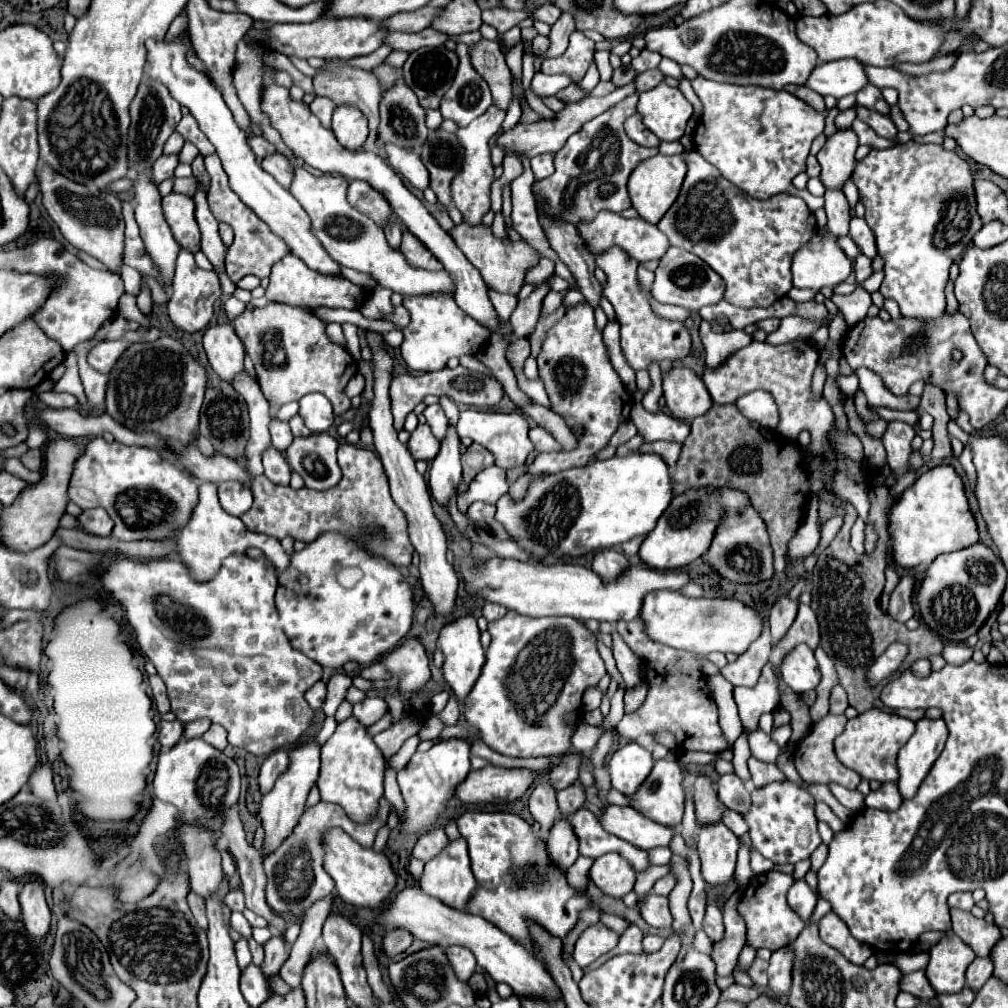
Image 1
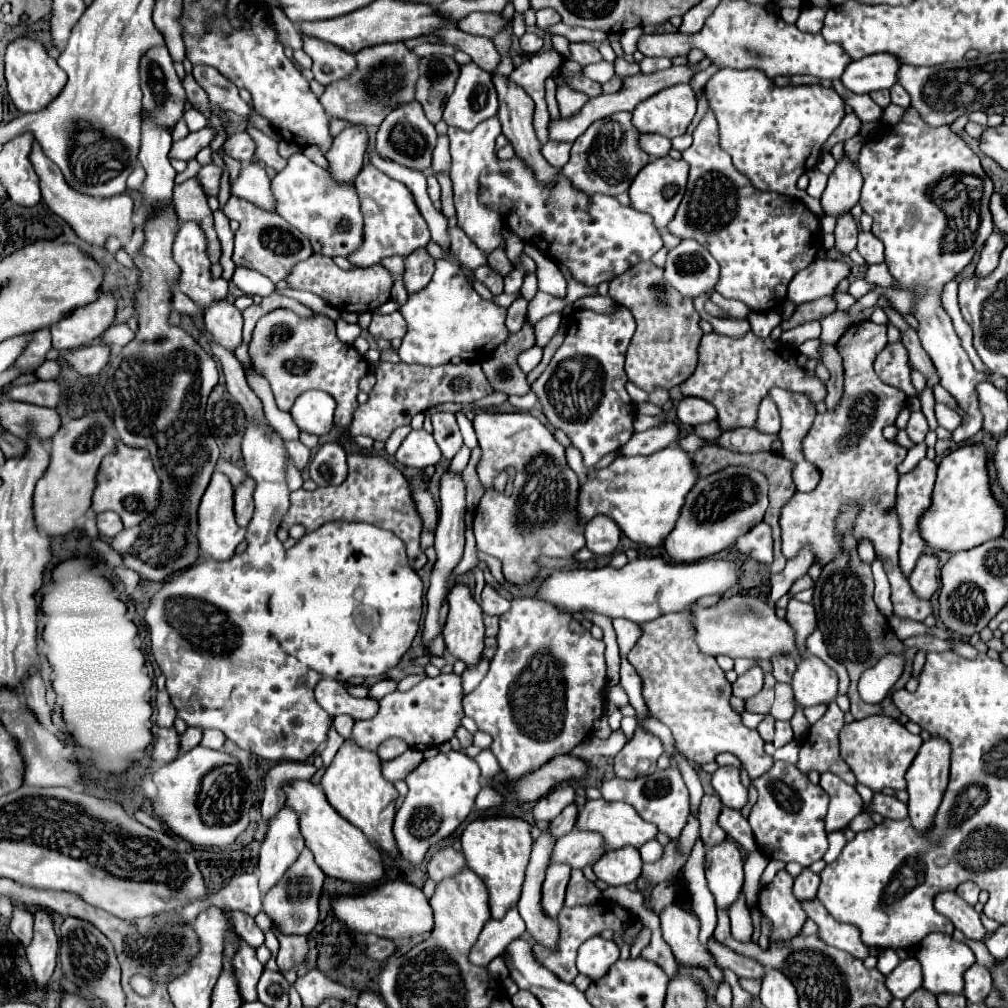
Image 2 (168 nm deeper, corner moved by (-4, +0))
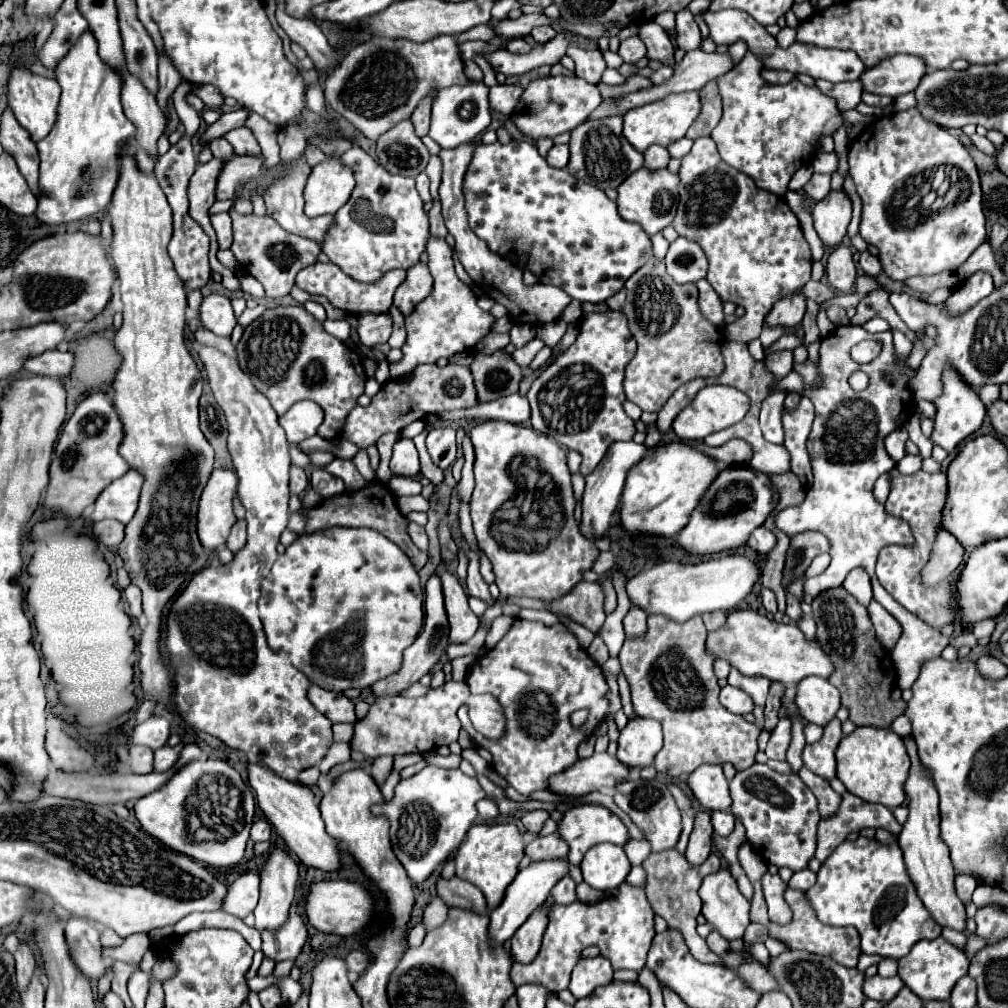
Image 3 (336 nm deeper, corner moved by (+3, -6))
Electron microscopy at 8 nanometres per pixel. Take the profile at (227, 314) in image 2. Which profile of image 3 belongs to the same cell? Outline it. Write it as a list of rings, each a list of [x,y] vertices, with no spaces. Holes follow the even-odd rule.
[[[220,293],[206,295],[200,305],[200,321],[214,335],[230,337],[232,329],[236,327],[236,317],[234,317],[230,299]]]

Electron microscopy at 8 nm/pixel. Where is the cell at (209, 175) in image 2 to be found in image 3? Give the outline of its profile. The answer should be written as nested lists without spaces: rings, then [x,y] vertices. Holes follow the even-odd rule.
[[[234,157],[224,163],[218,183],[216,183],[216,199],[232,199],[234,189],[240,181],[250,181],[256,177],[266,175],[268,171],[262,171],[262,157]]]

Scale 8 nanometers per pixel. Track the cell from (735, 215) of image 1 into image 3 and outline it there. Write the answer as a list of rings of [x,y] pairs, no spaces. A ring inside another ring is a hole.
[[[710,137],[694,139],[690,153],[682,157],[678,175],[680,175],[680,203],[678,203],[678,213],[672,221],[672,227],[680,237],[694,239],[706,253],[710,263],[710,271],[706,279],[714,287],[714,291],[720,295],[720,299],[732,301],[734,305],[744,307],[746,315],[736,319],[732,325],[726,325],[728,339],[750,343],[752,339],[758,339],[764,317],[768,315],[772,305],[784,295],[790,295],[802,289],[810,281],[812,255],[810,255],[808,241],[804,239],[800,221],[792,213],[784,197],[758,189],[748,175],[730,169],[720,159],[716,143]]]

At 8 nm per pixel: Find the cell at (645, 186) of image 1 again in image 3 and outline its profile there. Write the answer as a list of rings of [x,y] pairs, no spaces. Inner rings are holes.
[[[638,169],[618,187],[618,213],[622,219],[640,223],[642,229],[652,237],[668,227],[676,215],[678,205],[678,175],[668,169]]]

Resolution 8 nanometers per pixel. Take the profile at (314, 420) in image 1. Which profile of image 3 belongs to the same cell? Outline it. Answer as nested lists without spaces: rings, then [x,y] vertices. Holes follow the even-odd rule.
[[[306,399],[294,403],[286,415],[278,417],[278,423],[286,431],[290,443],[302,443],[304,439],[318,433],[322,419],[324,419],[324,411],[314,401]]]

